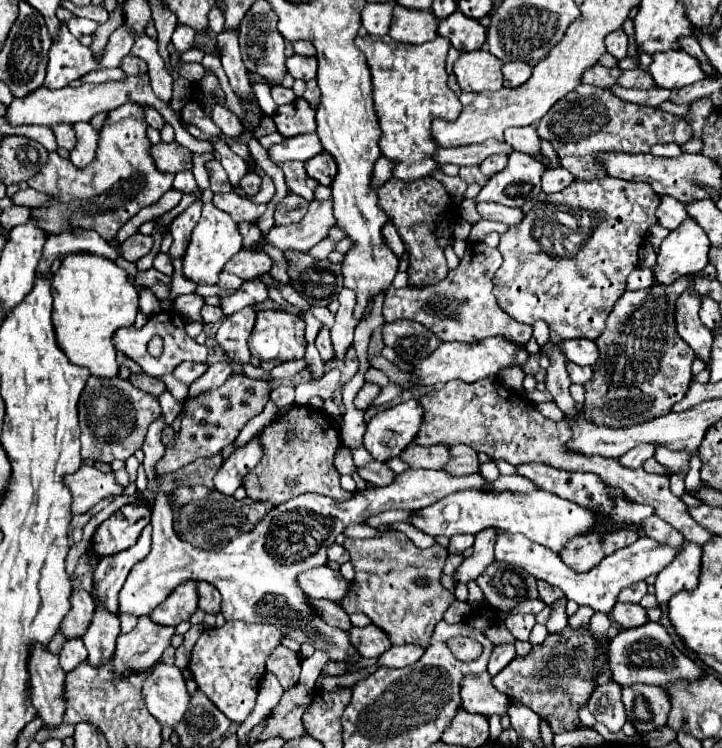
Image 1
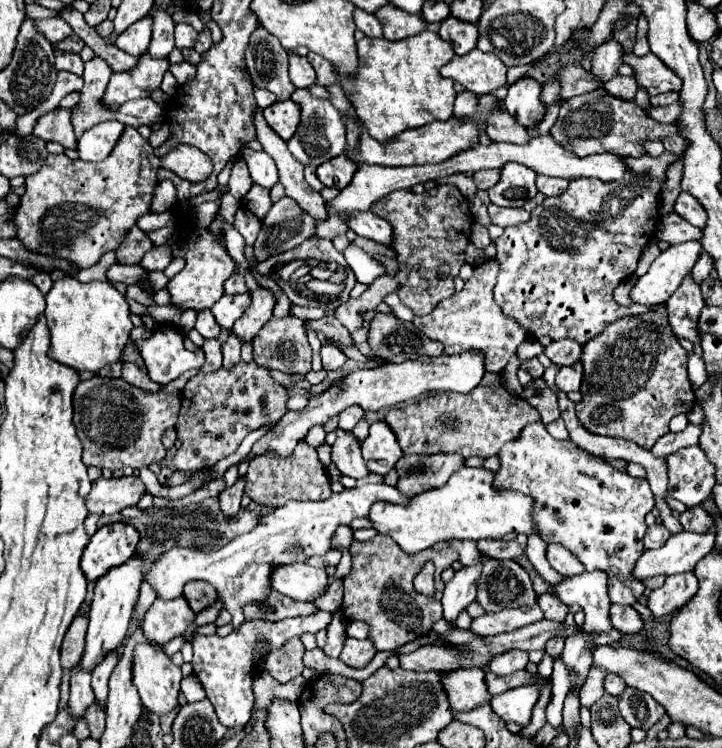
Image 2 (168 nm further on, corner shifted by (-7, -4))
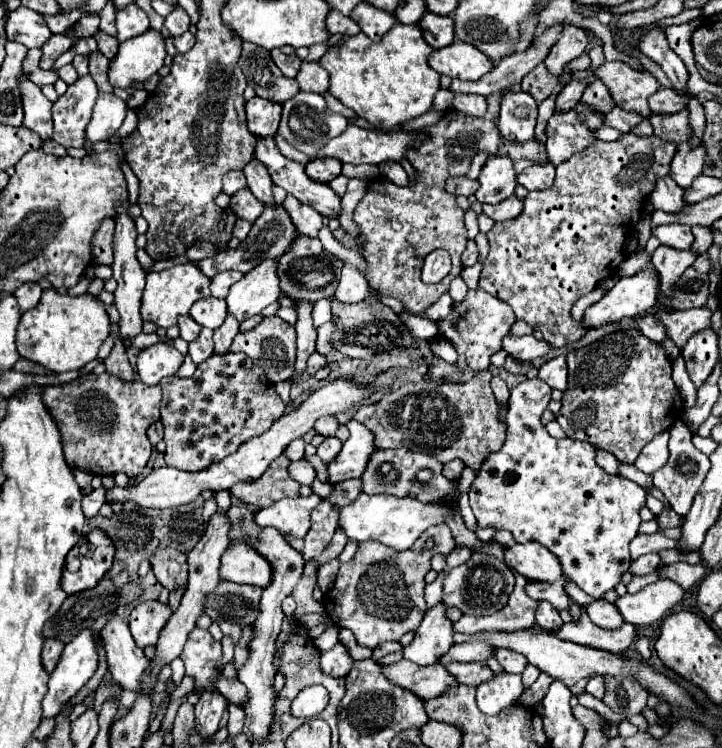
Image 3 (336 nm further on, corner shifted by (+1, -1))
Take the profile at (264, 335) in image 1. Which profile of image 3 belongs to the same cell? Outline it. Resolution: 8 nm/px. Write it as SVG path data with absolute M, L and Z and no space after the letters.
M268 316L254 330L238 332L230 350L244 352L246 356L250 356L258 366L262 366L270 382L282 382L292 376L292 370L296 366L296 330L282 318Z

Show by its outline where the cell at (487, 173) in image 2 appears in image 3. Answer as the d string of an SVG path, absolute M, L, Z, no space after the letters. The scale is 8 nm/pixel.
M456 176L456 178L448 178L446 182L446 190L450 194L464 194L464 196L470 196L474 194L476 190L480 188L478 180L472 180L472 178L466 178L466 176Z

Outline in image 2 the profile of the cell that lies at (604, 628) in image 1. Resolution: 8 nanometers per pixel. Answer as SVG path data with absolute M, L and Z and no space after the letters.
M590 669L588 673L588 681L584 683L584 687L580 689L580 703L584 707L590 707L592 703L596 703L602 695L604 695L604 689L602 689L602 681L608 673L600 673L598 669Z

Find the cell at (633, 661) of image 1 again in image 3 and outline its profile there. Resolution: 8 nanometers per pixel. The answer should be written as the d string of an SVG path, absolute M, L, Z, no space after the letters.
M592 676L590 682L588 682L588 686L586 686L586 690L588 690L592 696L602 698L602 696L604 696L604 678L602 678L602 676Z

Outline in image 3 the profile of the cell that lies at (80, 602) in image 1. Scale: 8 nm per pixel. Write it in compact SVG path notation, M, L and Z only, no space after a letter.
M48 638L44 642L44 650L42 650L42 662L44 662L44 668L48 672L52 672L56 668L56 662L60 660L60 654L64 652L64 642L60 642L58 638Z

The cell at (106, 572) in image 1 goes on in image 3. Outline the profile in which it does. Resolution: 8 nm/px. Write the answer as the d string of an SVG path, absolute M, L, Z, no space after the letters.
M92 630L74 636L48 680L48 692L42 702L44 718L54 718L60 706L70 700L98 670L98 644Z

